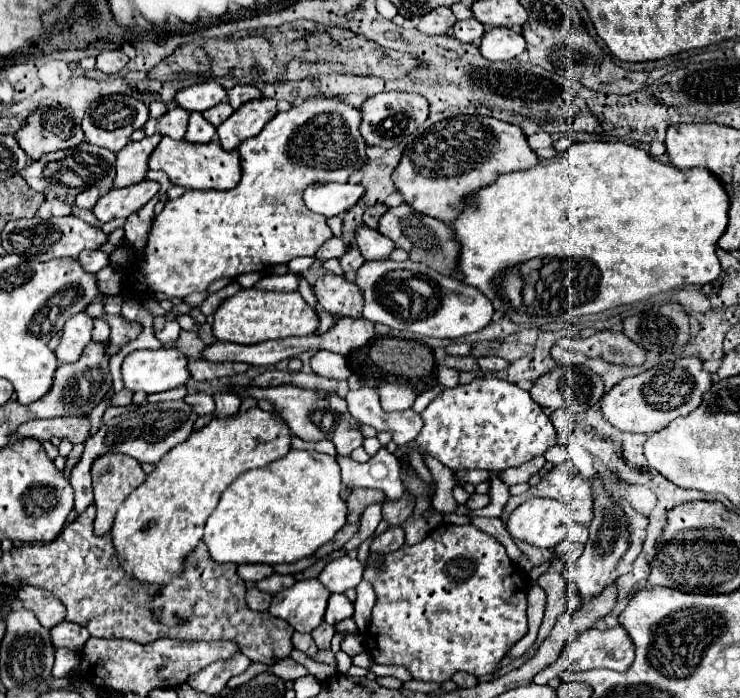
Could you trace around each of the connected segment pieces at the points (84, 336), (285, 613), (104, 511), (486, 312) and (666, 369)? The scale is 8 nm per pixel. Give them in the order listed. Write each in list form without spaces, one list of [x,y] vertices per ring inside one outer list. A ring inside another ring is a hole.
[[[80,313],[68,319],[68,323],[64,323],[64,329],[62,329],[60,343],[54,351],[58,361],[62,363],[76,361],[92,339],[90,331],[92,331],[92,317],[88,313]]]
[[[318,579],[296,581],[292,587],[274,595],[270,613],[288,621],[296,631],[310,633],[322,623],[330,595]]]
[[[108,453],[100,459],[94,461],[92,465],[92,483],[94,483],[94,505],[98,507],[98,515],[94,521],[94,531],[96,535],[106,535],[112,529],[114,523],[114,515],[120,507],[120,503],[136,489],[144,483],[146,475],[140,467],[140,463],[128,455],[120,455],[120,453]]]
[[[376,261],[358,269],[356,283],[364,295],[364,317],[372,323],[384,323],[390,329],[406,329],[426,337],[456,339],[484,329],[494,315],[492,303],[474,287],[464,287],[460,279],[442,275],[416,261]]]
[[[682,357],[616,383],[616,387],[602,397],[602,413],[620,431],[654,435],[672,419],[690,415],[702,403],[702,397],[710,391],[712,383],[712,373],[704,369],[698,357]]]

